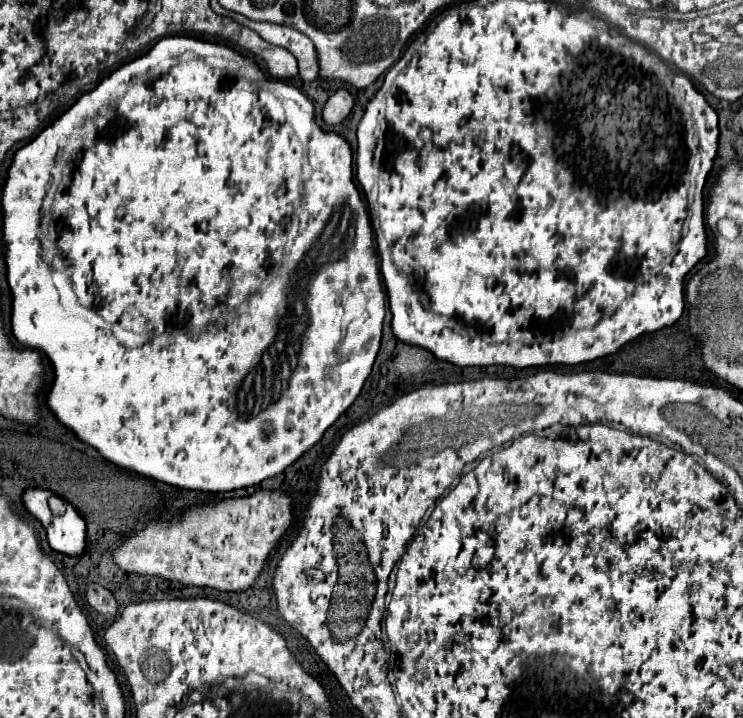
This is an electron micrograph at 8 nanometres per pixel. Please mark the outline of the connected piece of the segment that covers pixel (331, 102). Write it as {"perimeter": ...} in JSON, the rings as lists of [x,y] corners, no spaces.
{"perimeter":[[[338,90],[336,94],[332,94],[322,110],[322,118],[326,124],[334,126],[334,124],[340,124],[352,110],[354,106],[354,100],[350,96],[348,90]]]}

